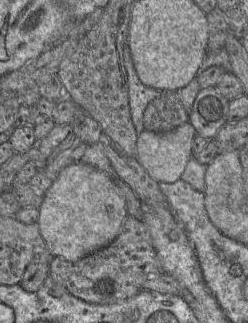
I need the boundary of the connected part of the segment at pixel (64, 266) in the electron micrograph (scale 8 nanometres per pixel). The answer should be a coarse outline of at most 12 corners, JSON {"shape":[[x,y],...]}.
{"shape":[[130,215],[106,247],[49,275],[69,293],[113,304],[164,273],[150,232]]}

